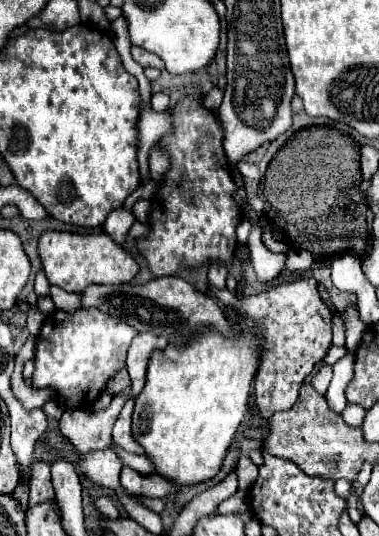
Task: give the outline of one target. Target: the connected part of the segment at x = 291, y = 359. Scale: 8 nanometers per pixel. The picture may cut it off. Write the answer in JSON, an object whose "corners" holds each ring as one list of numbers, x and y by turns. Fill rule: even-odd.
{"corners":[[312,277,276,285,254,297,226,295,226,301,266,333,266,349,254,379,254,397,260,417,270,419,272,413,286,411,294,405,304,377,324,359,332,345,332,311,320,299,318,283]]}

